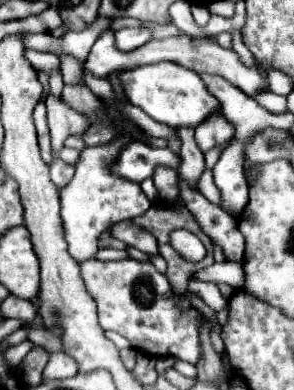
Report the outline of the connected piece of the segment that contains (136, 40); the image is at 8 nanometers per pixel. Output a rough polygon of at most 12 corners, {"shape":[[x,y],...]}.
{"shape":[[147,28],[115,32],[117,50],[133,50],[151,40]]}

